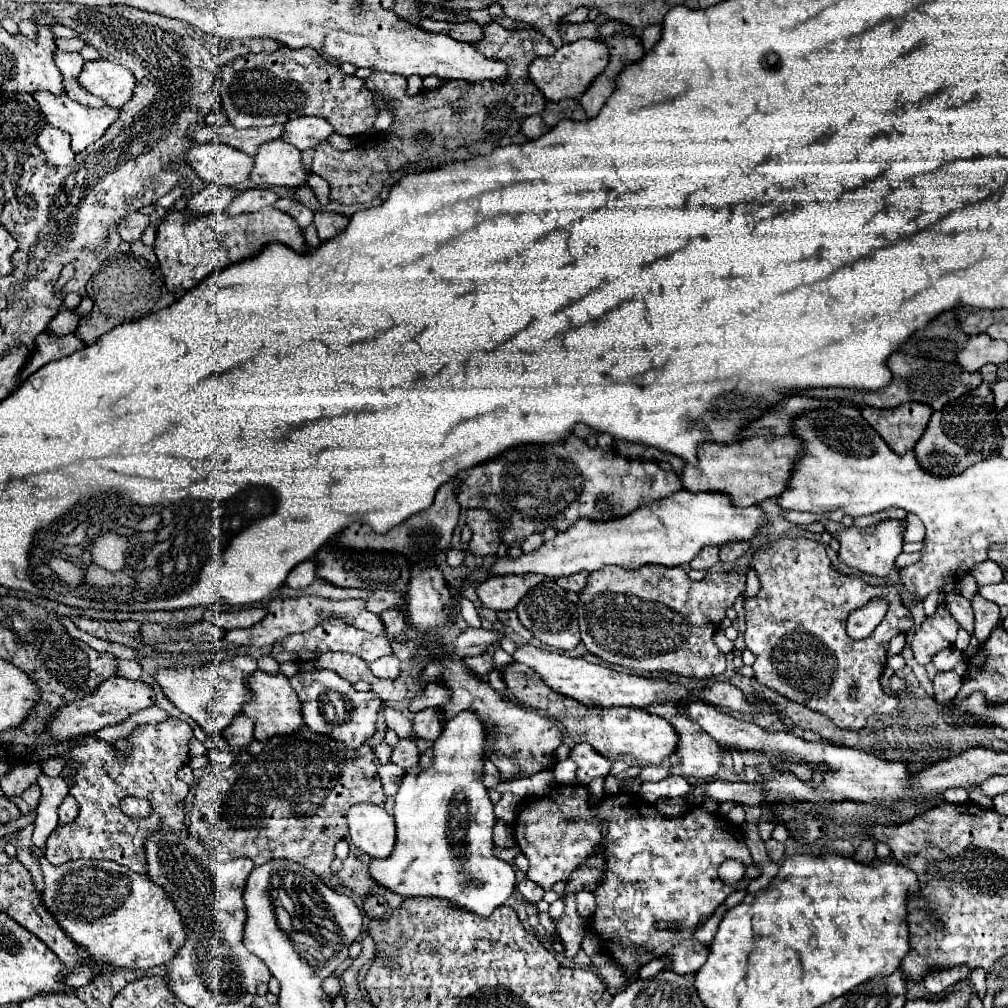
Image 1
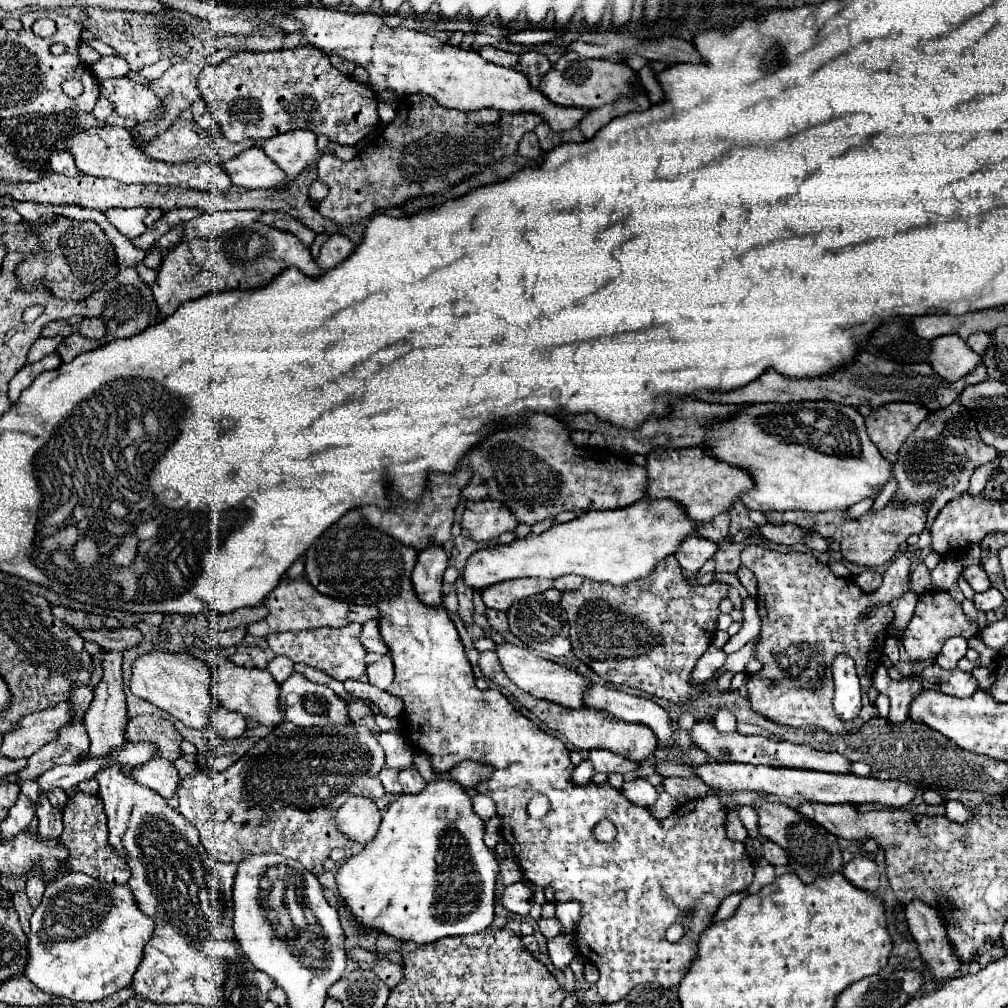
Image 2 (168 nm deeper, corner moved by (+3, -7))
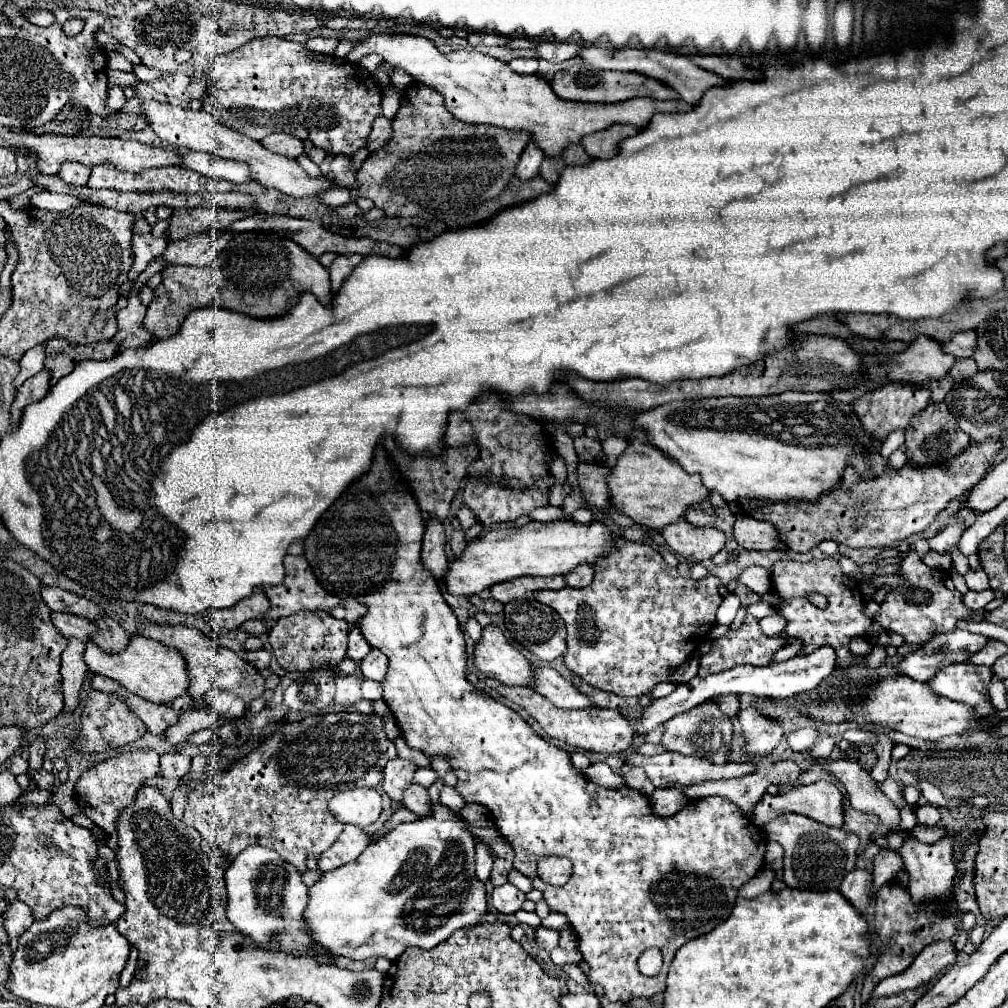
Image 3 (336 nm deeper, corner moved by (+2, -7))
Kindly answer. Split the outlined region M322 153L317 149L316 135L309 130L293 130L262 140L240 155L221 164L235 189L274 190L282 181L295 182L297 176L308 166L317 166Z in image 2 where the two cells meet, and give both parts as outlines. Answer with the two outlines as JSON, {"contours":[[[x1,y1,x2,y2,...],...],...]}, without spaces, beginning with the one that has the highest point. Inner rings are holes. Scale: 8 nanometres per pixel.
{"contours":[[[293,130,281,133,268,140,262,140,260,145,267,157,286,173,288,182,295,182,297,176,308,166,317,166,318,159,322,157,322,153,317,149,316,135,309,130]],[[259,144,245,149,220,166,229,175,235,189,274,190,287,180,286,173,267,157]]]}

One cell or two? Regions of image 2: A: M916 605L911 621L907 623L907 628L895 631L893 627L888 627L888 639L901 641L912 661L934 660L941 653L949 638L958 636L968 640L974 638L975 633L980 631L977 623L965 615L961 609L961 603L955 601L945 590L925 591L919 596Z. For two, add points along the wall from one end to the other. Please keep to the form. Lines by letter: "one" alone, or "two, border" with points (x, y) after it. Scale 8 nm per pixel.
A: one

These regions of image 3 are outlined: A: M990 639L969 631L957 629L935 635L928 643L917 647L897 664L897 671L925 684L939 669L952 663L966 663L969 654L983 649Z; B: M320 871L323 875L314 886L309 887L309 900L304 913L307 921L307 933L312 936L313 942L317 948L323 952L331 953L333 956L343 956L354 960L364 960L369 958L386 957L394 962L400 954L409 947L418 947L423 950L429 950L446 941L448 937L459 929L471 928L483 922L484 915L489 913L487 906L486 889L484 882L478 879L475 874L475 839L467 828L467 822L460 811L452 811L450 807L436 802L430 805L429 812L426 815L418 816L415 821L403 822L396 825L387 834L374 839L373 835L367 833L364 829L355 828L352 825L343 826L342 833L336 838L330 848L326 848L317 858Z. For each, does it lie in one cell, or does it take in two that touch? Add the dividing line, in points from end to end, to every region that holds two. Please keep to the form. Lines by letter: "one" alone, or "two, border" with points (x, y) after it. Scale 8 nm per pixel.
A: one
B: two, border (374, 839), (353, 860), (323, 872)

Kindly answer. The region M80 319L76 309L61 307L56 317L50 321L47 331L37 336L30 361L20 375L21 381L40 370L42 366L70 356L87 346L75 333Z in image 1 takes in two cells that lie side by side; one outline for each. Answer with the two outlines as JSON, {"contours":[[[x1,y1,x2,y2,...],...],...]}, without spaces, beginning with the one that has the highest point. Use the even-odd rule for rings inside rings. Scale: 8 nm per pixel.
{"contours":[[[61,307,61,310,56,314,56,317,52,318,50,321,47,331,58,336,75,333,75,330,77,330,77,326,80,323,80,319,80,314,78,314,76,309,68,310,68,308]],[[44,331,37,336,35,341,35,349,31,355,27,366,23,368,20,375,21,381,28,378,42,366,50,362,60,360,66,356,70,356,73,352,77,352,84,348,87,344,81,340,76,333,58,336,51,334,50,331]]]}

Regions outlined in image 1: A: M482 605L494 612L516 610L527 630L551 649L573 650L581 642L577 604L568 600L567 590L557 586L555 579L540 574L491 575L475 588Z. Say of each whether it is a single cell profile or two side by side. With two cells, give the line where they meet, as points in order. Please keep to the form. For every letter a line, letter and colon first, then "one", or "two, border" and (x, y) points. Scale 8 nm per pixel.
A: two, border (545, 578), (534, 585), (519, 600), (515, 609)

